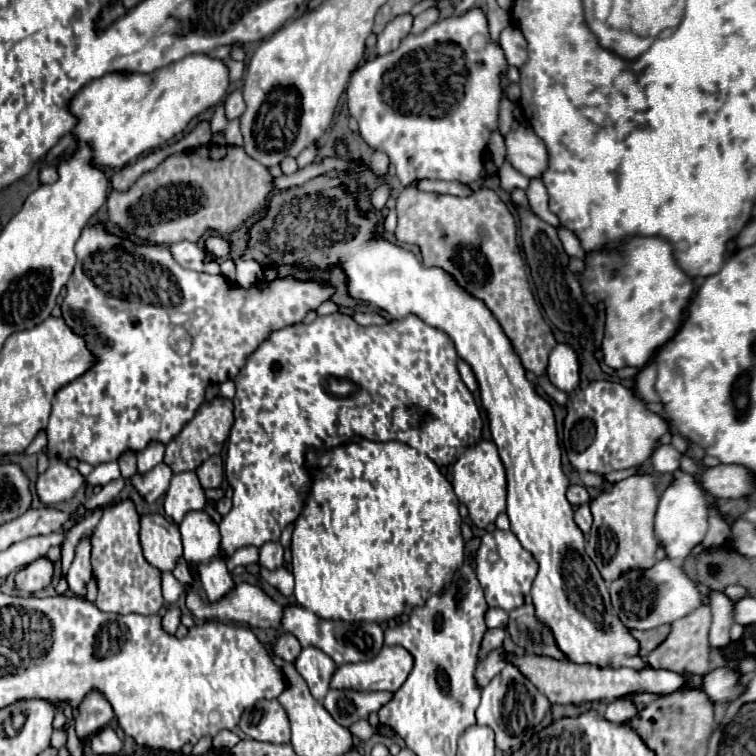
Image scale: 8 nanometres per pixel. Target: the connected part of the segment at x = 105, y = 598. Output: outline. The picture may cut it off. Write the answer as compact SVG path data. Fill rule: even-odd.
M122 499L116 505L104 509L104 515L92 533L92 573L98 579L96 607L100 611L118 615L152 615L164 605L160 591L160 571L144 559L140 549L138 521L140 517L136 513L134 501Z

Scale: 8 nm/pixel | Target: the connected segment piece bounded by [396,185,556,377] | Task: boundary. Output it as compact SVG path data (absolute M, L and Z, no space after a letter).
M410 185L400 193L396 211L396 239L418 245L426 267L444 269L464 291L484 301L512 341L514 353L520 357L524 369L536 373L536 377L546 375L548 355L556 339L528 285L524 259L516 245L514 217L496 191L480 187L468 197L456 197L426 193Z

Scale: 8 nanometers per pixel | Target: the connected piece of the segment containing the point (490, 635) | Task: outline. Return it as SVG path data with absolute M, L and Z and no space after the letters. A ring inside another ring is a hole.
M496 627L496 629L488 629L488 631L486 631L486 635L484 635L484 641L482 641L482 651L480 651L480 659L484 659L488 651L492 651L492 649L500 647L500 645L502 645L502 641L504 641L504 637L506 637L506 627Z

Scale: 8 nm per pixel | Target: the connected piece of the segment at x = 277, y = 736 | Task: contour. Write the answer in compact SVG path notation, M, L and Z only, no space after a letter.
M278 699L258 701L240 719L240 729L248 739L266 743L290 743L290 723Z

